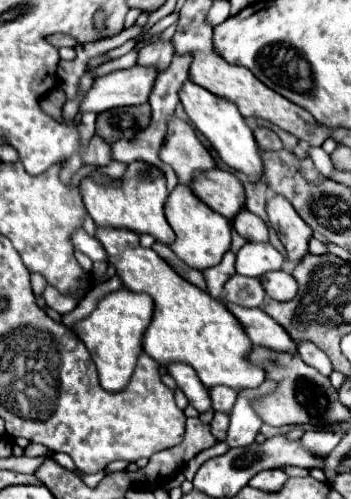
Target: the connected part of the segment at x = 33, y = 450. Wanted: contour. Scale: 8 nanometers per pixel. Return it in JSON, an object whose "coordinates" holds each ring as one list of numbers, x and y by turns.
{"coordinates":[[30,443,24,449,24,455,29,457,38,457,38,456,49,456,52,455,54,452,53,450,47,448,41,444]]}

